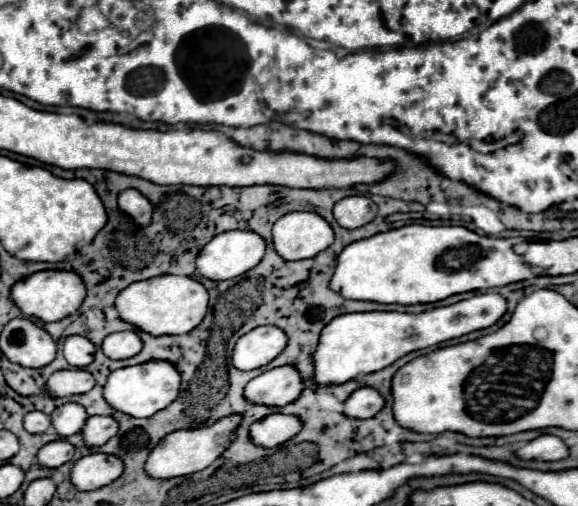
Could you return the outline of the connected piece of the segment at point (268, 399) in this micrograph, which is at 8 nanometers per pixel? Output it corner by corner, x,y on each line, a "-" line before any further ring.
294,366
272,368
258,378
250,380
244,388
244,396
252,404
286,406
294,402
304,390
304,380

